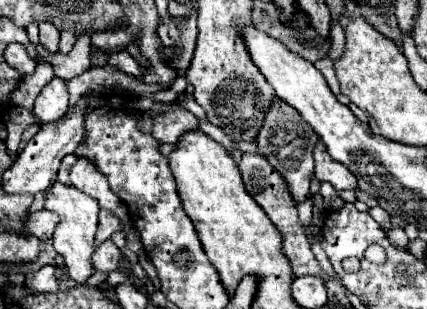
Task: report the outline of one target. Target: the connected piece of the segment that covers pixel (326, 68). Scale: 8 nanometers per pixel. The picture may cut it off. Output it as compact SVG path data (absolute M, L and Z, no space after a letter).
M322 58L322 60L318 60L314 66L324 74L330 90L332 90L332 92L340 92L340 86L338 86L338 80L336 80L336 74L334 74L332 60L330 60L330 58Z

